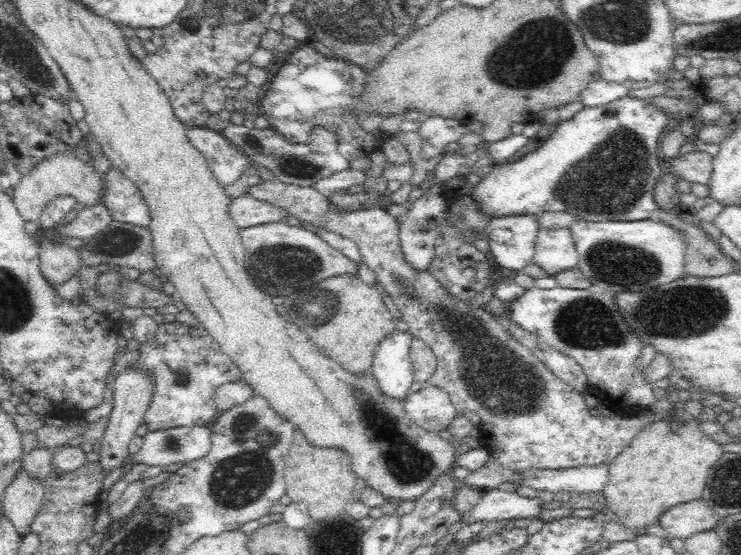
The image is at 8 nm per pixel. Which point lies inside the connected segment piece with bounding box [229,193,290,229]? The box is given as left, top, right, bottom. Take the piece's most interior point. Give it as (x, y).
(245, 211)

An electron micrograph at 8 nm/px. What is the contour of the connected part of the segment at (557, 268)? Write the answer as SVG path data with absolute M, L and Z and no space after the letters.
M543 228L535 238L533 263L554 276L577 266L579 256L569 228Z

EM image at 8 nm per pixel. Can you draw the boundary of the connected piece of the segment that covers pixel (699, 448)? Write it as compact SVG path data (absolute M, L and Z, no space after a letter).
M690 417L689 422L679 426L674 432L664 420L658 420L645 426L630 441L624 452L621 452L609 464L609 477L602 491L604 503L618 517L618 523L624 529L644 533L648 528L659 525L660 516L670 508L700 499L707 485L709 472L718 458L724 454L722 444L718 444L699 427L698 421Z

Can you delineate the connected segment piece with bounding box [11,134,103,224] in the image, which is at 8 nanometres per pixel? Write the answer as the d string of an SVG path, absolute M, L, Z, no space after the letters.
M93 135L82 136L81 146L91 153L91 160L88 163L80 161L80 159L70 155L70 153L57 153L44 160L41 164L30 167L28 173L24 174L19 183L15 186L14 194L11 195L14 204L18 209L19 215L25 222L38 223L38 218L45 209L45 206L55 196L70 195L78 201L75 210L96 205L101 200L103 193L103 175L95 172L93 167L94 160L101 150L98 142L95 141Z

